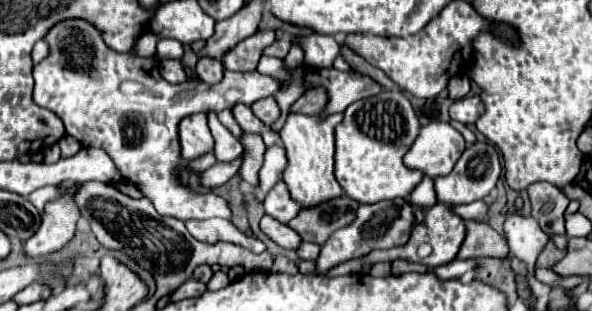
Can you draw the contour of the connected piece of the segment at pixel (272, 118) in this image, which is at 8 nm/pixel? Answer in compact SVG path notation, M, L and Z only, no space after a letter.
M265 97L265 99L255 101L255 103L251 105L251 109L253 109L255 117L261 119L265 125L273 125L273 123L277 121L277 117L281 115L279 105L277 105L277 101L275 101L273 97Z

